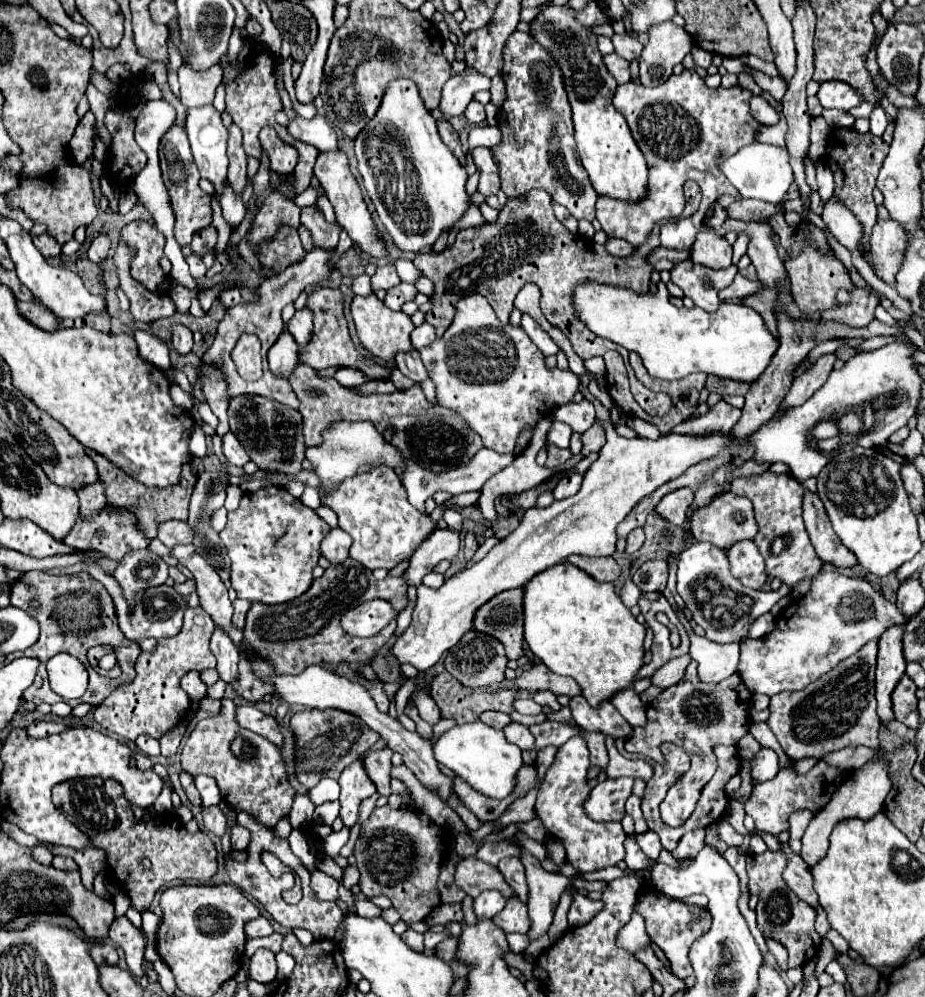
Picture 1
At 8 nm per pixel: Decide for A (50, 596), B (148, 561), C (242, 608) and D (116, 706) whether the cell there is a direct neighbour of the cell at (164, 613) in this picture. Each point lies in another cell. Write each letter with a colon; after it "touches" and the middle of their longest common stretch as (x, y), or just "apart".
A: touches (113, 604)
B: touches (136, 596)
C: apart
D: touches (181, 627)

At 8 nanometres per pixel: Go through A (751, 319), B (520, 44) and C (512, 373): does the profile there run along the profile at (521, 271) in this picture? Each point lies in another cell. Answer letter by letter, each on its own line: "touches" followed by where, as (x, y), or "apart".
A: touches (584, 324)
B: touches (533, 189)
C: touches (487, 302)

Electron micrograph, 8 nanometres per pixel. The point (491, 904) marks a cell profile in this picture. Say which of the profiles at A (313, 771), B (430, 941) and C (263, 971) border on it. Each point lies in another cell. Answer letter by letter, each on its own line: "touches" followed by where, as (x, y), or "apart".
A: apart
B: apart
C: apart

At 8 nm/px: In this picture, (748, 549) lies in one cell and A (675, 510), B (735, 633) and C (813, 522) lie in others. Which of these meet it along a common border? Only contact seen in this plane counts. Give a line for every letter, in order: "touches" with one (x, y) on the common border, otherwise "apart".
A: apart
B: touches (737, 577)
C: apart

